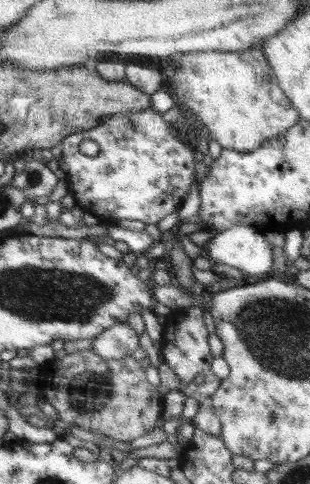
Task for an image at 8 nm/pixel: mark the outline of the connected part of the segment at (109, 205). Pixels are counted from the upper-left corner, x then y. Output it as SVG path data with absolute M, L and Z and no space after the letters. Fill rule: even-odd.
M151 109L133 114L111 114L95 128L66 136L60 145L63 160L67 163L65 181L76 205L84 212L100 217L102 221L112 220L116 223L119 220L141 220L146 225L157 224L165 216L177 212L191 188L200 181L201 168L195 160L194 151L178 139L161 113ZM85 138L95 140L99 145L100 151L96 156L79 152L79 145Z

